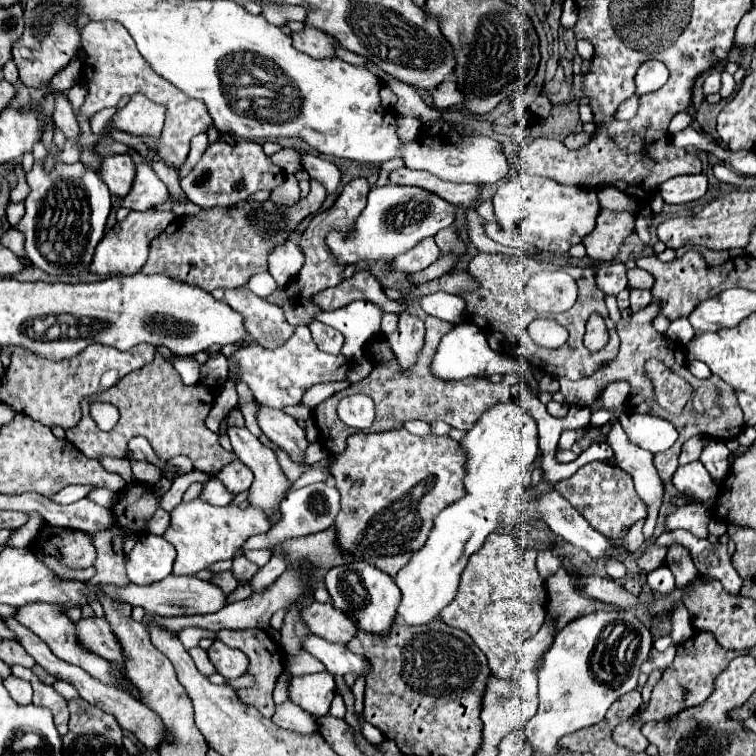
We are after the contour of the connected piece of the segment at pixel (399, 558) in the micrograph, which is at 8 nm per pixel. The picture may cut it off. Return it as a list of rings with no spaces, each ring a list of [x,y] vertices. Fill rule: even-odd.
[[[409,553],[403,555],[395,555],[395,557],[377,557],[375,559],[375,567],[379,567],[381,571],[385,571],[389,577],[395,577],[397,571],[409,561]]]

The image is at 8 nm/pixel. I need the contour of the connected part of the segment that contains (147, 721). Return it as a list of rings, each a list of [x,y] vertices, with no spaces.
[[[5,617],[3,621],[5,621],[5,625],[17,635],[17,641],[25,647],[25,651],[35,659],[37,665],[41,665],[41,667],[43,667],[45,671],[49,671],[53,677],[71,683],[71,685],[79,691],[79,695],[81,695],[85,701],[89,701],[91,705],[103,709],[105,713],[113,713],[113,717],[117,719],[117,723],[121,725],[121,729],[131,731],[141,745],[145,745],[147,749],[157,749],[157,743],[159,743],[159,739],[163,739],[165,731],[161,729],[159,719],[157,719],[157,715],[155,715],[151,709],[147,709],[147,707],[145,707],[141,701],[137,701],[133,695],[129,695],[129,693],[125,693],[125,691],[121,693],[121,689],[115,689],[115,687],[111,687],[111,685],[105,685],[105,683],[97,681],[95,677],[91,677],[89,673],[85,673],[85,671],[79,669],[77,665],[69,665],[69,663],[57,659],[57,657],[51,653],[51,649],[49,649],[35,633],[31,633],[29,629],[25,629],[25,627],[23,627],[21,623],[17,623],[13,617]]]

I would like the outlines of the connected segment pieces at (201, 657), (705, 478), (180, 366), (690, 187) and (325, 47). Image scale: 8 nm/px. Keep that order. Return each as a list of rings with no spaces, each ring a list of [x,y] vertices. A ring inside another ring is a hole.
[[[193,647],[193,649],[189,649],[189,655],[191,655],[191,659],[195,661],[197,669],[199,669],[199,671],[201,671],[205,677],[209,677],[209,675],[213,675],[213,673],[215,673],[213,663],[209,661],[207,653],[205,653],[201,647]]]
[[[701,461],[679,467],[673,475],[673,485],[679,493],[689,495],[689,499],[693,499],[695,503],[705,503],[717,495],[717,487]]]
[[[171,357],[169,361],[177,369],[182,381],[185,381],[185,385],[195,385],[199,381],[199,367],[201,365],[197,361],[193,361],[191,357]]]
[[[679,175],[663,185],[659,185],[659,195],[665,203],[689,203],[703,197],[707,191],[707,177],[699,175]]]
[[[305,25],[303,31],[291,33],[293,47],[299,51],[305,51],[313,59],[329,59],[335,57],[335,49],[339,47],[337,39],[329,37],[329,33],[313,29],[311,25]]]

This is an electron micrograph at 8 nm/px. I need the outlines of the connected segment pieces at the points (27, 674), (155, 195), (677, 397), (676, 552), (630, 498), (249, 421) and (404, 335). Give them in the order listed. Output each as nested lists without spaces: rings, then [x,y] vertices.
[[[13,665],[13,667],[11,667],[11,675],[21,677],[21,679],[25,679],[25,681],[31,683],[31,687],[33,687],[33,705],[41,705],[41,707],[51,709],[51,713],[53,713],[53,717],[55,717],[55,727],[57,727],[59,735],[65,735],[65,733],[67,733],[67,721],[69,721],[67,701],[65,701],[59,693],[55,693],[51,685],[41,683],[41,681],[33,675],[31,669]]]
[[[143,157],[143,159],[145,159],[145,163],[137,165],[135,183],[133,183],[129,195],[123,197],[123,201],[121,201],[123,207],[133,209],[133,211],[153,209],[153,207],[165,203],[169,197],[167,187],[163,185],[159,175],[151,167],[153,159],[147,159],[147,157]]]
[[[650,359],[645,363],[645,375],[653,383],[657,403],[667,413],[681,413],[681,409],[684,409],[691,398],[693,392],[691,385],[656,359]]]
[[[677,543],[667,547],[665,565],[671,569],[677,587],[685,587],[687,583],[697,579],[697,575],[699,575],[697,567],[693,565],[693,559],[691,559],[689,551],[683,545],[677,545]]]
[[[593,461],[593,463],[579,467],[573,477],[557,483],[555,489],[587,519],[587,523],[593,529],[607,535],[609,539],[625,537],[629,527],[635,521],[647,517],[645,503],[639,499],[635,487],[633,487],[633,477],[629,473],[625,473],[623,469],[611,467],[601,461]]]
[[[253,403],[245,405],[245,407],[241,409],[241,413],[243,413],[243,417],[245,417],[245,427],[247,427],[255,437],[261,437],[261,429],[259,429],[257,423],[255,423],[255,409],[253,409]]]
[[[401,311],[401,313],[397,313],[397,317],[399,317],[397,329],[391,335],[387,335],[387,341],[393,349],[393,353],[397,355],[399,365],[403,369],[407,369],[415,363],[417,353],[423,347],[425,327],[423,327],[423,321],[415,315],[411,315],[409,311]]]

